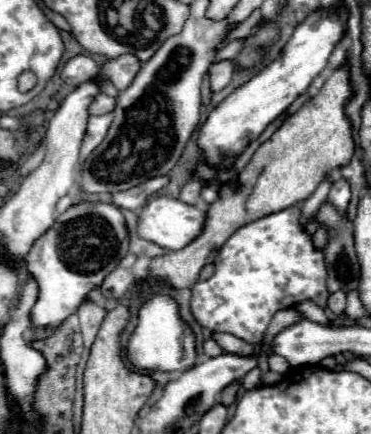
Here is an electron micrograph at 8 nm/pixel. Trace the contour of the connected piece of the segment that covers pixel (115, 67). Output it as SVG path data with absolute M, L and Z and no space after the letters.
M124 54L116 60L108 60L102 66L102 74L108 80L112 80L118 90L126 90L134 80L134 76L138 74L138 70L140 70L140 60L132 54Z

